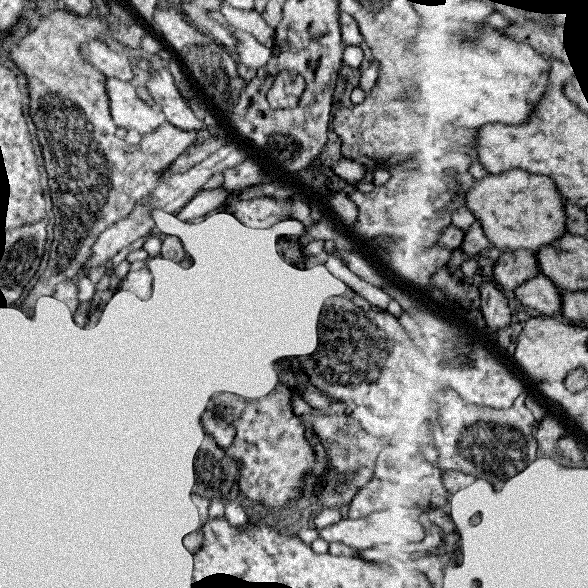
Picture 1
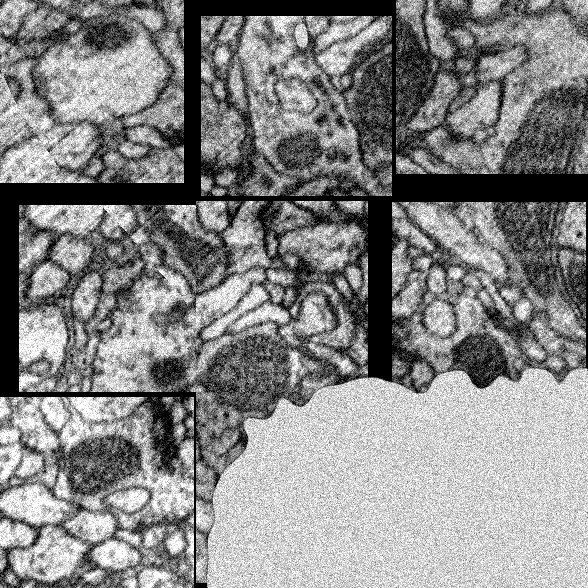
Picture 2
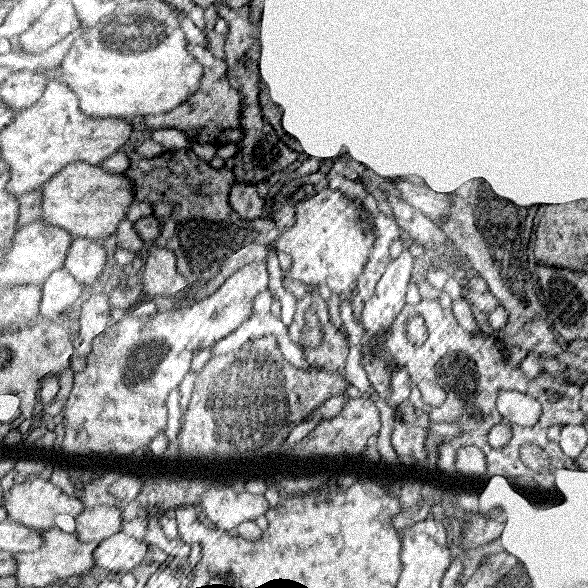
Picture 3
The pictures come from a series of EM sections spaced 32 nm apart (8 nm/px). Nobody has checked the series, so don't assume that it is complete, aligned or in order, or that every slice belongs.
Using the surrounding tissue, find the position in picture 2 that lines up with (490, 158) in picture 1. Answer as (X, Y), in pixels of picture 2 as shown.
(81, 156)

